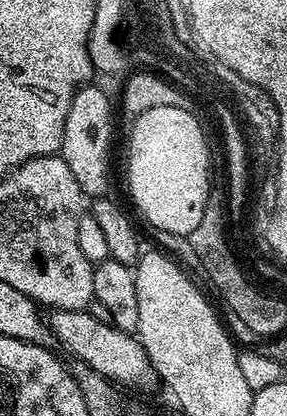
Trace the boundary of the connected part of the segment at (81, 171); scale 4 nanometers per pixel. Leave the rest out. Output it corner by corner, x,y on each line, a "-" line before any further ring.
84,86
76,92
65,118
65,134
61,155
73,170
77,186
84,197
103,198
111,184
111,135
115,132
115,116
111,113
111,100
99,88

